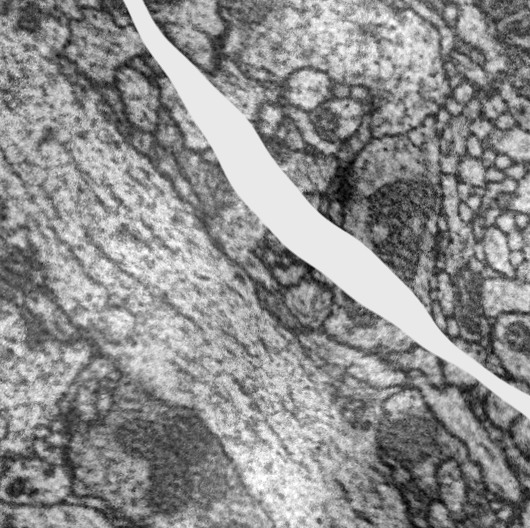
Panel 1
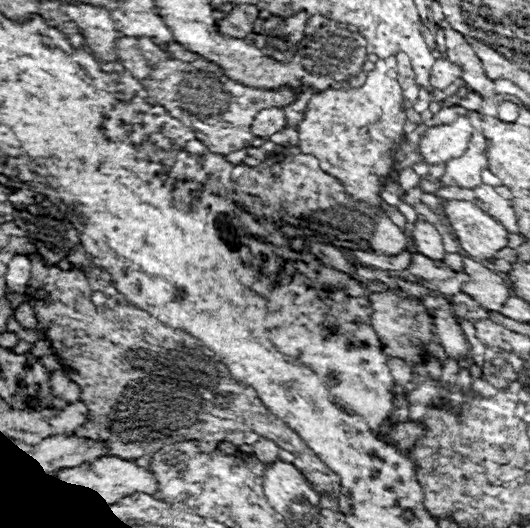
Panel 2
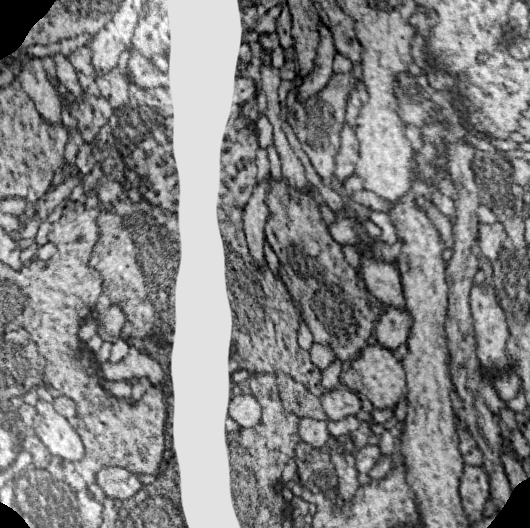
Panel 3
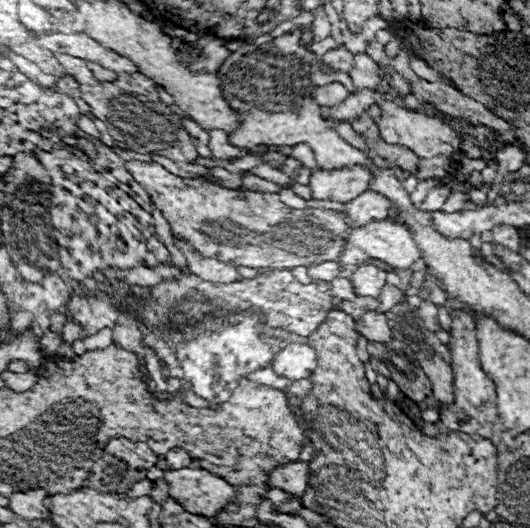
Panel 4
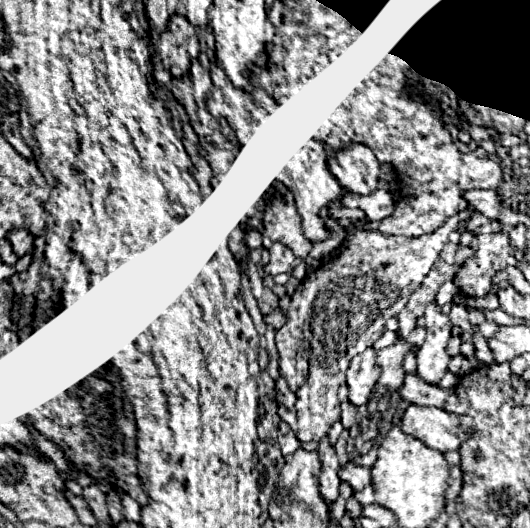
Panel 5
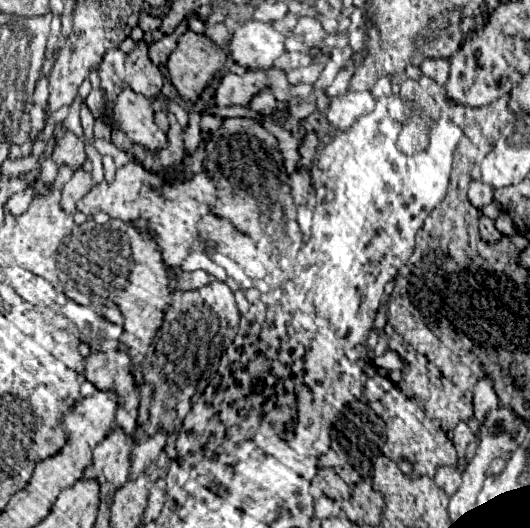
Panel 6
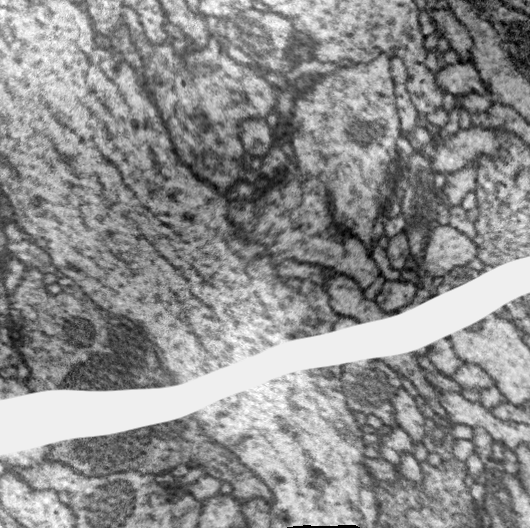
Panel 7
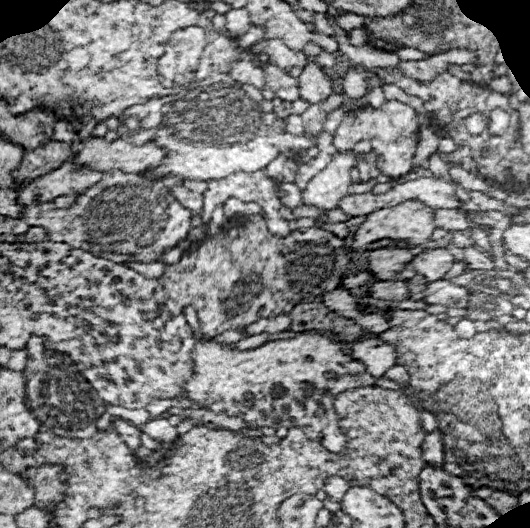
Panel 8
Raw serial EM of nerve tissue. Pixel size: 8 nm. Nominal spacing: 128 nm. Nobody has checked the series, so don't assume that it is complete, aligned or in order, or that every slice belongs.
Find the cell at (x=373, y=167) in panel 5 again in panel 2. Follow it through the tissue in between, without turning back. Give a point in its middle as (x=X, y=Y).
(x=236, y=25)

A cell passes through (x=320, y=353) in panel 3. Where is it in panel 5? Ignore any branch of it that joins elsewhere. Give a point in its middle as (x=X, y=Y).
(x=351, y=474)

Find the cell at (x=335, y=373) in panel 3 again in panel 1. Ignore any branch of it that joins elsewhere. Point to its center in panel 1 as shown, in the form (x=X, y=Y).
(x=452, y=484)

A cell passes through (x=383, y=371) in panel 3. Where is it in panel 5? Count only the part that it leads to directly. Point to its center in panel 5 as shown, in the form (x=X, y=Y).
(x=442, y=432)

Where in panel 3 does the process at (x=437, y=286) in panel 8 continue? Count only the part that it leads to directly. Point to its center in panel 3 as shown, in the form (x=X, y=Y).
(x=315, y=434)

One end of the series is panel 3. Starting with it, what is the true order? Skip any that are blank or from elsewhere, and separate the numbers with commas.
3, 4, 8, 6, 2, 7, 1, 5

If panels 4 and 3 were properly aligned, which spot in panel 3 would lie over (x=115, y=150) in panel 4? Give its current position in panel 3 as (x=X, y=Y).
(x=272, y=128)

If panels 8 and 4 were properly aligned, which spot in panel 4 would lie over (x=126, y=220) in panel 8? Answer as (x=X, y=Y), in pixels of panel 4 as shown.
(x=142, y=123)

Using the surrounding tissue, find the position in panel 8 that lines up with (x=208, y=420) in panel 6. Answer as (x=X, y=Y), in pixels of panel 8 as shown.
(x=55, y=261)

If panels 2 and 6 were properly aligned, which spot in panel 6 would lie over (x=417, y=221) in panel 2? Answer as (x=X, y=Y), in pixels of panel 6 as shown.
(x=206, y=106)

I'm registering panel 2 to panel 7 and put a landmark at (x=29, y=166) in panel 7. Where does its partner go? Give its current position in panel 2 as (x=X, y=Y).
(x=61, y=177)

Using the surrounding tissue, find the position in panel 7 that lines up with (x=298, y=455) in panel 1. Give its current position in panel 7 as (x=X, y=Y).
(x=265, y=402)

